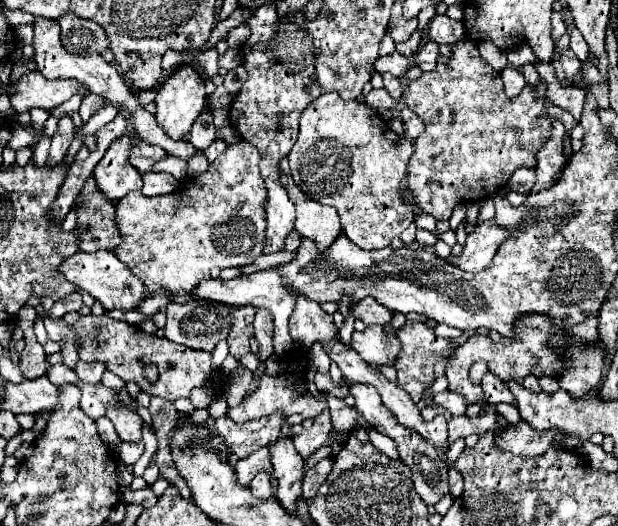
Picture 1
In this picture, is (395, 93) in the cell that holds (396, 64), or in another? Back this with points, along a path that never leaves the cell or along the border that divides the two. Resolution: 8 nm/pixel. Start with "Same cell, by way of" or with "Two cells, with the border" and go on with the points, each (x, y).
Two cells, with the border (382, 74), (391, 73), (392, 75), (395, 75), (399, 80), (402, 80)

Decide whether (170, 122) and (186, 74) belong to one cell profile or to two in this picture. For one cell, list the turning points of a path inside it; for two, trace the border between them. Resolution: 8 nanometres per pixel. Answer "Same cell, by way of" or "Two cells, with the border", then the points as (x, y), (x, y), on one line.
Same cell, by way of (180, 83)

